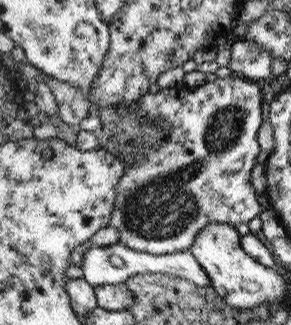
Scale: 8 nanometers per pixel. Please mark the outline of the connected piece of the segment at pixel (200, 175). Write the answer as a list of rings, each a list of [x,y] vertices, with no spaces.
[[[233,75],[204,83],[195,91],[184,84],[162,88],[155,95],[146,95],[133,103],[132,109],[136,115],[154,121],[164,120],[169,123],[173,133],[169,133],[161,145],[141,145],[139,157],[132,164],[125,162],[127,171],[120,181],[117,210],[111,222],[121,231],[123,244],[154,255],[182,253],[192,251],[198,236],[211,223],[236,226],[259,217],[264,207],[260,207],[256,201],[254,187],[250,185],[250,171],[260,153],[257,133],[262,123],[265,99],[265,93],[261,92],[255,81]]]

